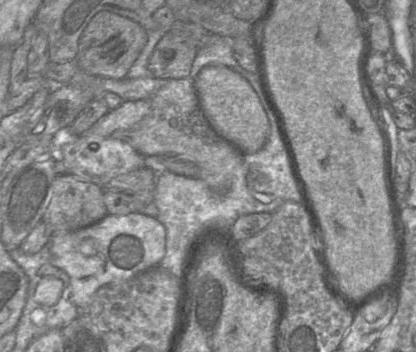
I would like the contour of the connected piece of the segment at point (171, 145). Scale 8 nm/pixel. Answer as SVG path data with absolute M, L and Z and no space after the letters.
M189 77L167 79L150 98L150 113L125 141L143 156L155 154L177 155L194 162L199 168L198 179L217 194L226 194L244 163L244 154L233 144L219 137L206 120Z

